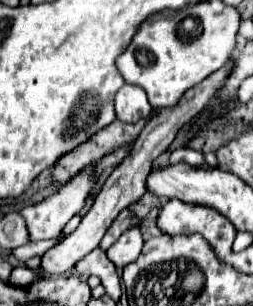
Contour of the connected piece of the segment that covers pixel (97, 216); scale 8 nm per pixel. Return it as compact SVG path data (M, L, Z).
M231 60L227 66L223 66L223 70L217 70L215 74L211 74L211 78L207 78L207 82L203 82L203 86L197 86L195 90L191 90L191 94L187 94L187 98L183 98L183 102L179 102L179 106L173 106L171 110L155 110L155 118L143 128L143 132L139 134L139 138L135 140L133 148L129 150L129 154L123 158L123 162L111 172L111 176L107 178L107 182L103 184L101 192L97 194L91 210L83 216L83 222L79 224L79 228L69 234L65 238L65 242L61 242L59 246L47 250L41 256L41 274L63 274L69 272L71 266L75 262L79 262L83 256L87 256L91 250L95 250L107 230L107 226L111 226L113 218L117 218L117 214L127 208L129 204L137 202L145 192L147 192L147 176L151 174L153 168L153 160L163 154L169 144L175 140L177 132L199 114L199 110L203 110L203 106L207 106L207 102L211 102L211 94L215 94L215 90L223 84L223 78L227 78L227 70L231 70L231 66L235 66L235 62Z

